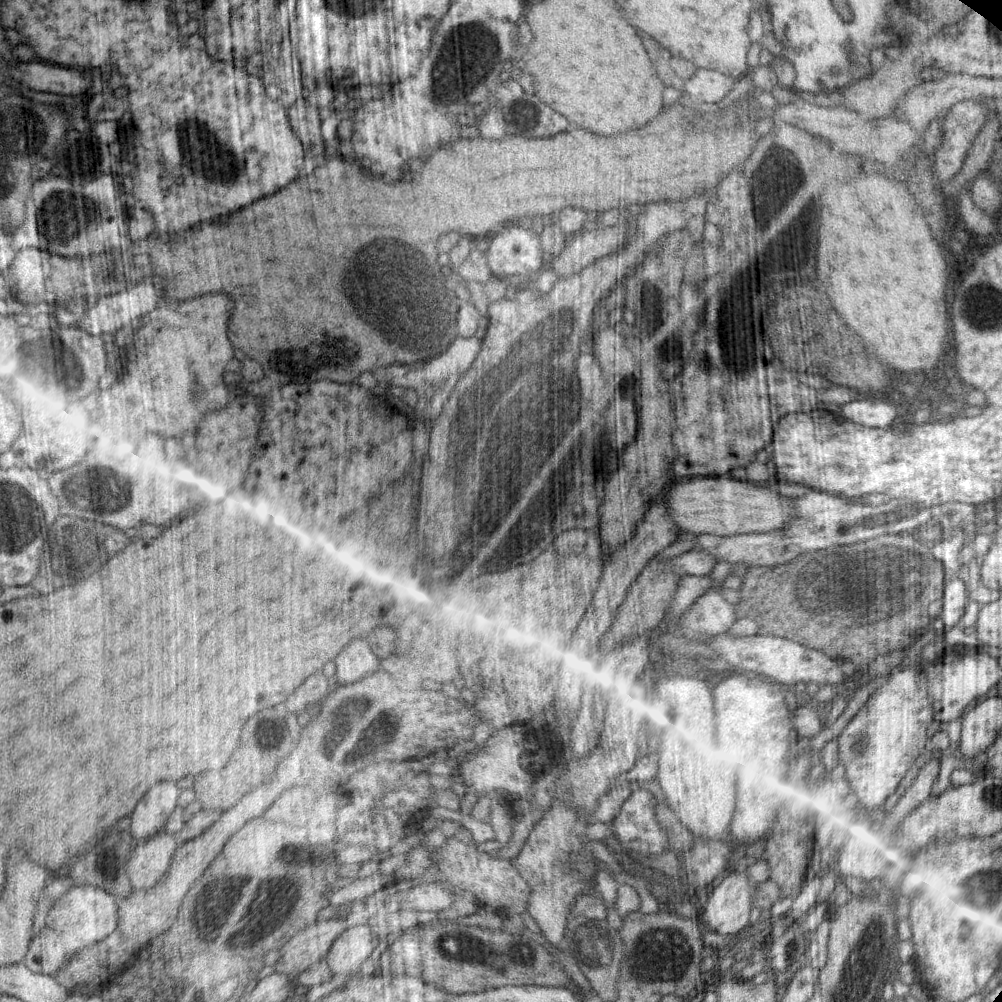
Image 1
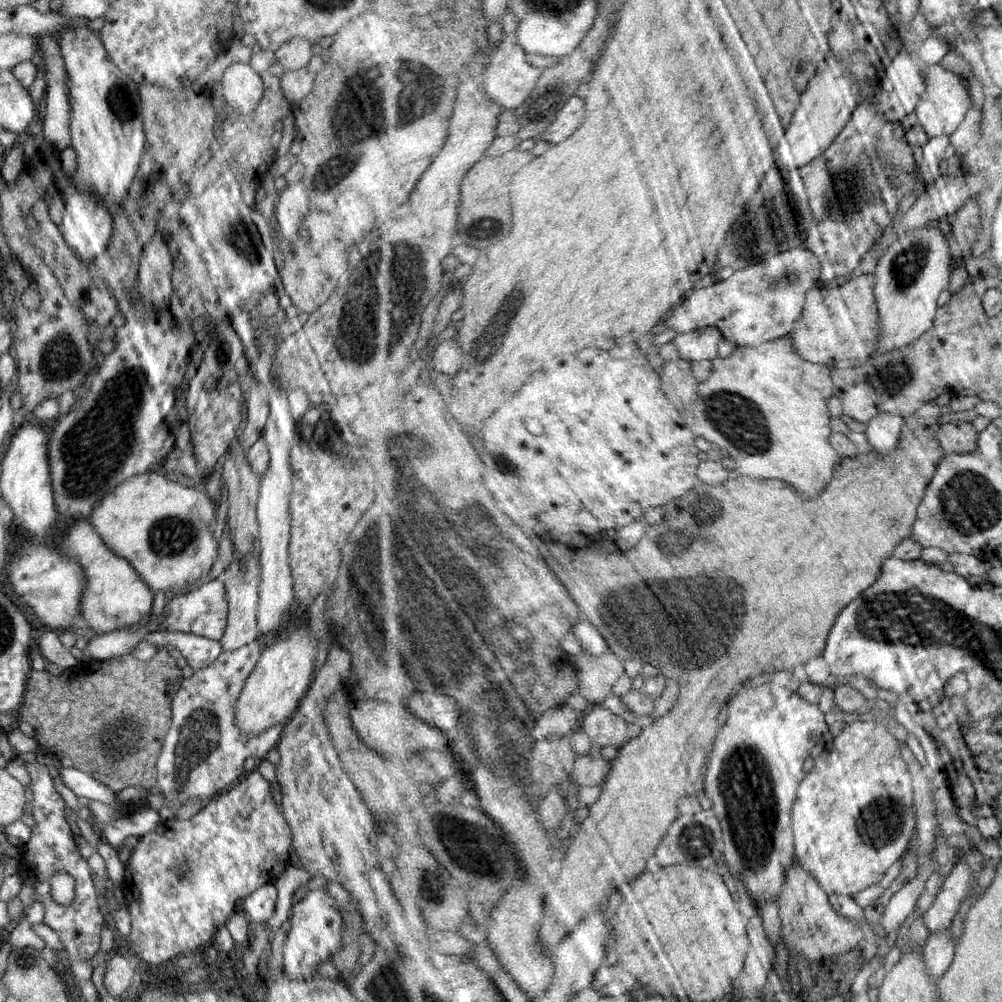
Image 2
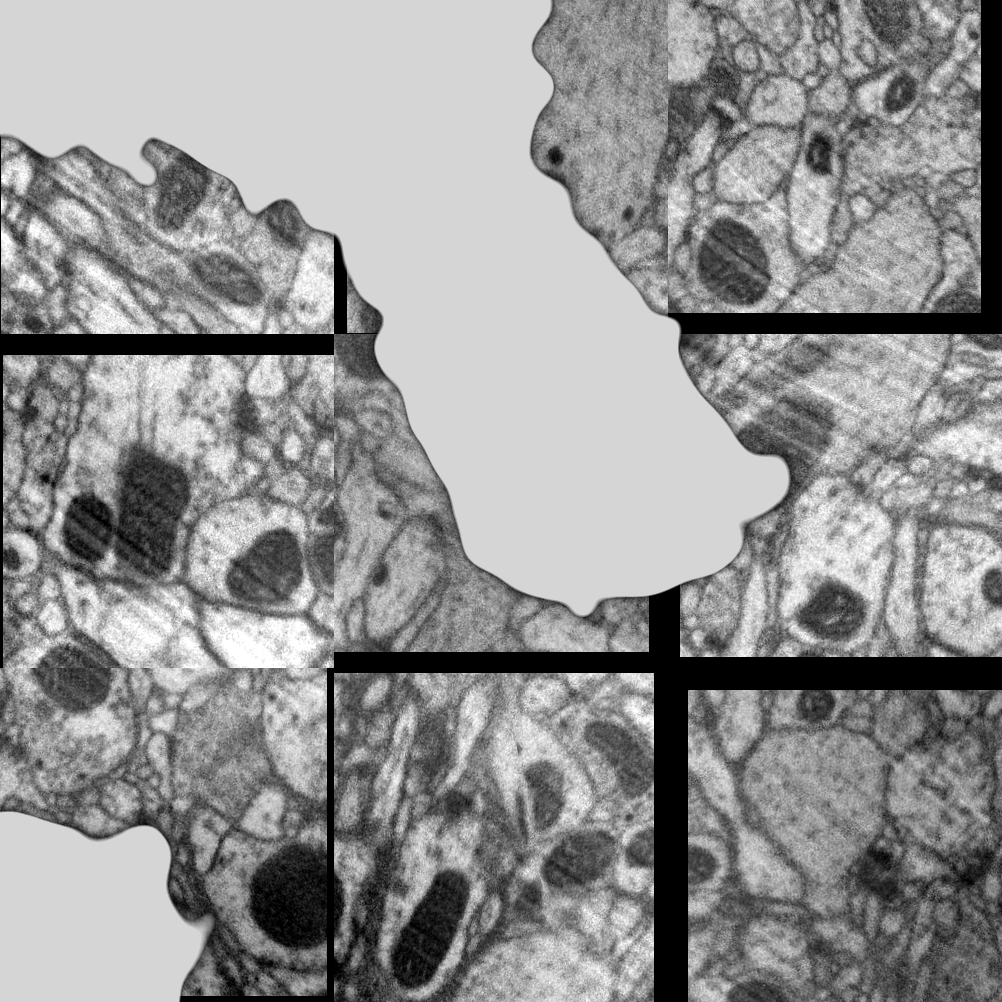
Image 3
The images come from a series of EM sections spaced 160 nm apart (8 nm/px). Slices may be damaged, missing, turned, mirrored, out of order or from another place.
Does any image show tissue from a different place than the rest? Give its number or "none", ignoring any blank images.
none

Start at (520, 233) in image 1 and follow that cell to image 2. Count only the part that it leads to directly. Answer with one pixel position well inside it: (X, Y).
(605, 727)

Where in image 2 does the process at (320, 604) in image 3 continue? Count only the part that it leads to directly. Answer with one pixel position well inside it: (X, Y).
(204, 610)

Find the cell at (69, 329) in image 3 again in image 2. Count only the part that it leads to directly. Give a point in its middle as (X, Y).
(87, 223)

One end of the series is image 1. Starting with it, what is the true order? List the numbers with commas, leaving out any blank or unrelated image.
1, 2, 3

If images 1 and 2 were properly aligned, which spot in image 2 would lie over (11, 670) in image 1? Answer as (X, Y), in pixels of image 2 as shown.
(771, 87)

